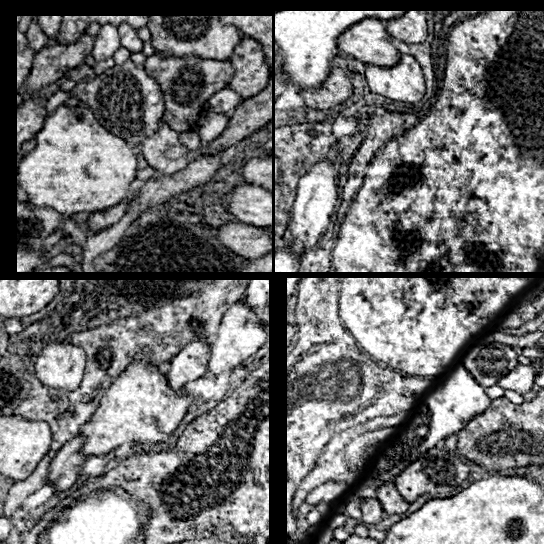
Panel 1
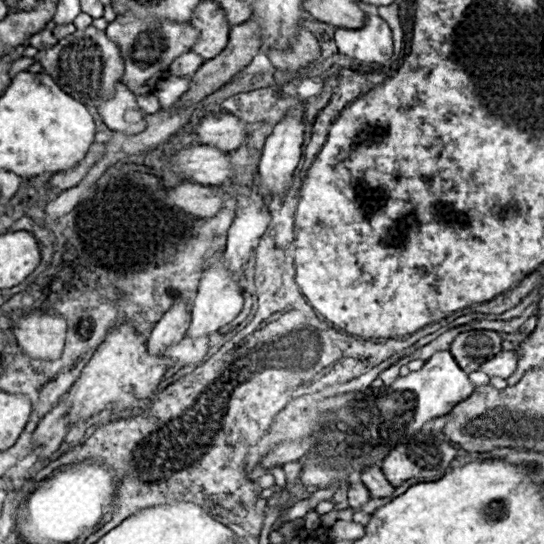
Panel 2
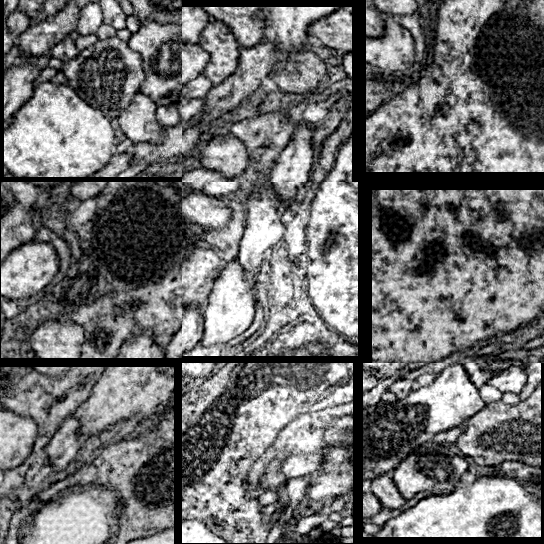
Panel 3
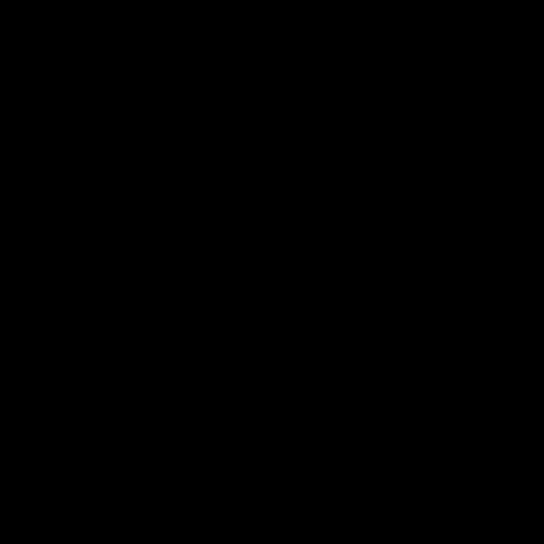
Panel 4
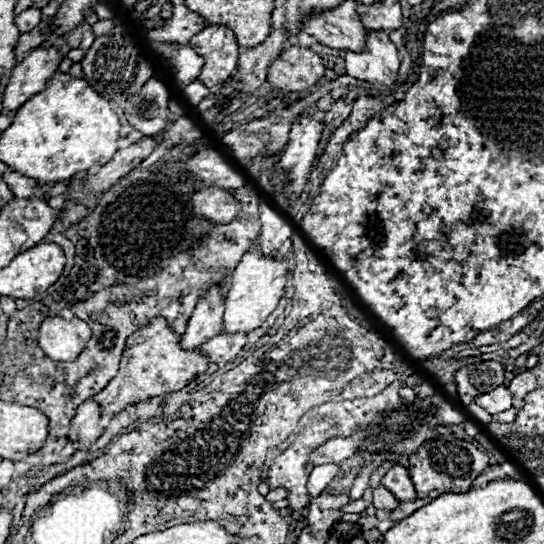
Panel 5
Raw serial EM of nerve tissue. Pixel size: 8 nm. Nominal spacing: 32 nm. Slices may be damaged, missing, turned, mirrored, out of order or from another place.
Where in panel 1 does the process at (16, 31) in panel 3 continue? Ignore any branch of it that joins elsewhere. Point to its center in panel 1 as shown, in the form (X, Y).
(38, 41)

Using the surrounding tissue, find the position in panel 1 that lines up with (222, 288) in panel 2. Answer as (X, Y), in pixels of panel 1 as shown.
(245, 321)

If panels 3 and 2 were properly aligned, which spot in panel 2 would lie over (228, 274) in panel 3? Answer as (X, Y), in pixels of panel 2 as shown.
(216, 263)

